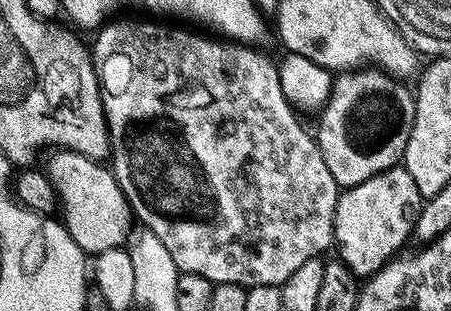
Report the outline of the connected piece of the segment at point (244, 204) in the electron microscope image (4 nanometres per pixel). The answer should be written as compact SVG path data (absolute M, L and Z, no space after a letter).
M158 20L114 21L107 21L93 35L95 38L94 46L92 45L92 57L96 63L102 95L102 111L106 113L106 125L110 128L114 179L117 180L133 217L135 214L141 225L147 226L149 230L156 232L156 236L160 236L160 244L168 248L179 271L183 274L204 276L209 282L220 285L238 285L245 288L260 284L283 286L288 276L292 276L292 272L297 272L302 265L308 264L308 260L322 258L325 250L331 249L334 241L334 217L340 187L332 172L328 172L328 164L324 164L324 156L320 152L315 135L311 131L309 134L298 123L299 115L285 98L275 59L261 54L253 45L235 44L233 41L219 40L214 36L205 38L202 34L181 30L178 27L181 25L178 24L161 26L158 23L161 21Z

